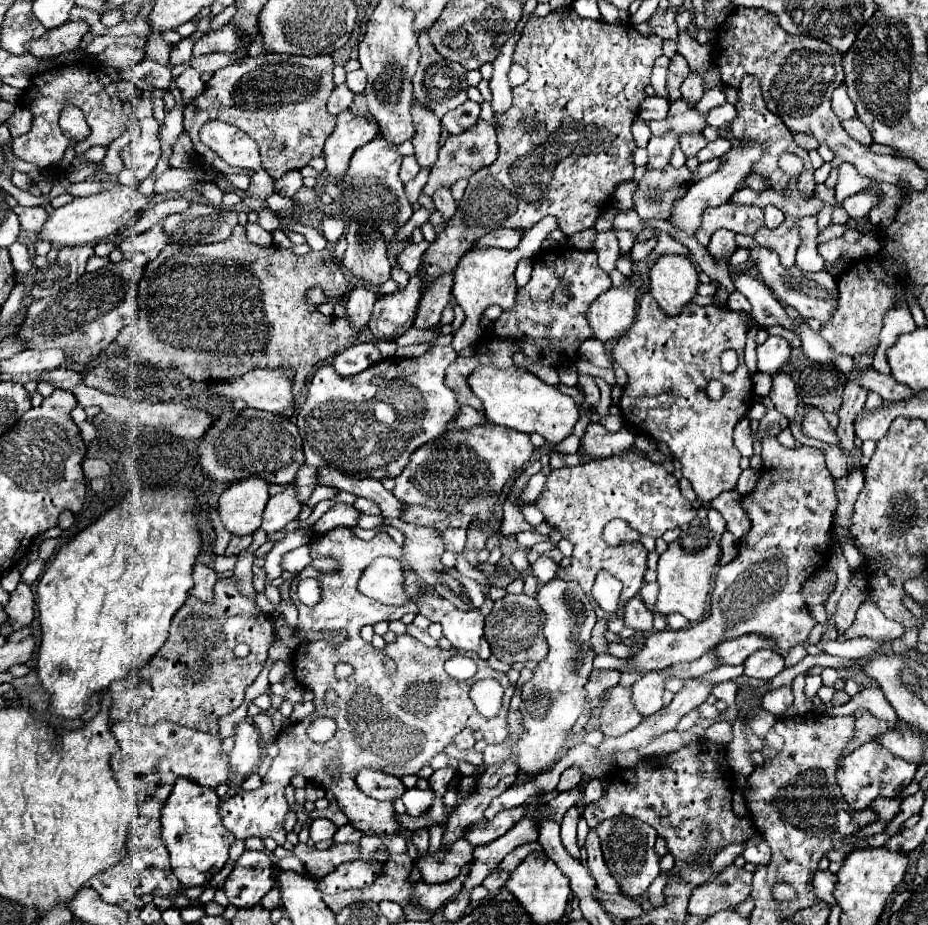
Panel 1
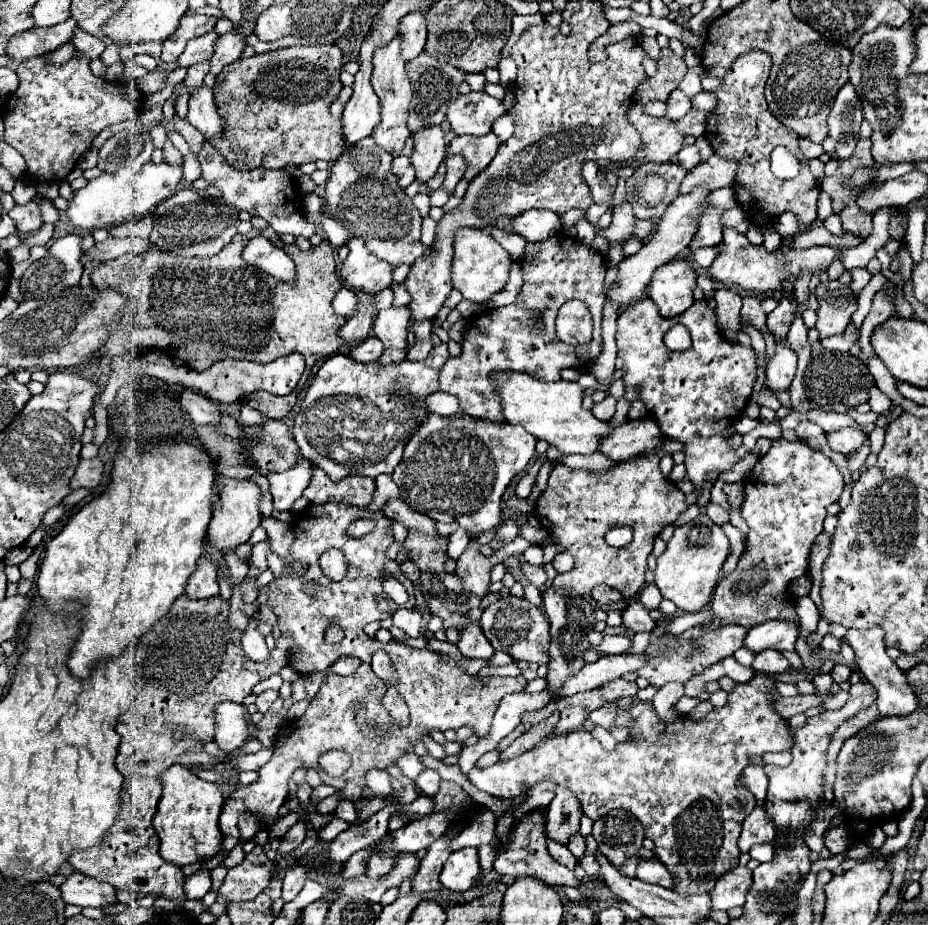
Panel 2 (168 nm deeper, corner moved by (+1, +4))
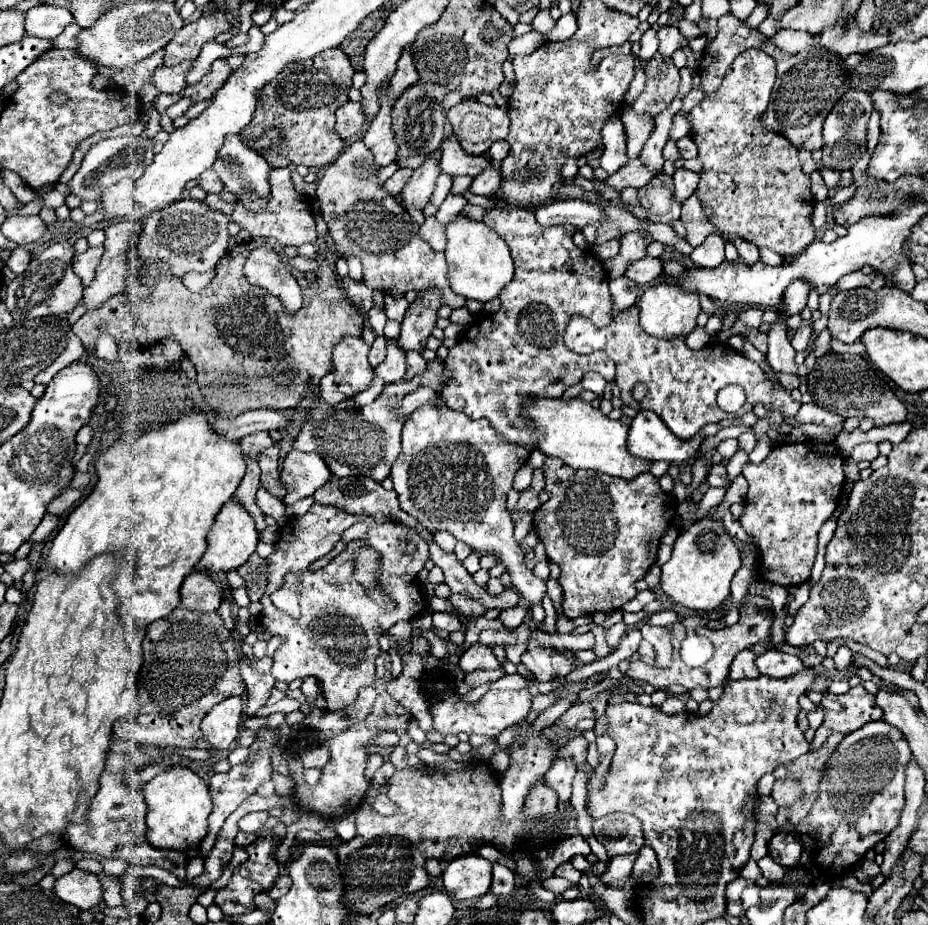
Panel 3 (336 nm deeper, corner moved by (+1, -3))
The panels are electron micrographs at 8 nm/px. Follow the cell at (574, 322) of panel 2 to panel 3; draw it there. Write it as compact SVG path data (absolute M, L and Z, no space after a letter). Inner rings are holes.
M631 306L625 312L621 312L609 326L601 330L595 328L585 316L574 315L567 322L563 340L565 346L575 354L588 355L595 350L605 350L609 358L617 364L615 382L621 388L623 404L635 410L655 412L665 422L665 426L677 438L683 440L697 436L705 424L743 416L745 412L753 410L753 404L757 402L765 404L767 410L779 410L785 418L795 416L801 406L791 398L791 394L785 388L773 386L757 362L749 360L743 352L737 352L723 342L711 342L701 350L691 350L685 344L683 336L677 336L673 340L661 340L647 334L639 326L637 306ZM637 382L643 382L647 386L647 396L641 402L633 402L631 398L631 390ZM727 384L739 384L747 394L745 406L735 414L723 412L715 402L717 392Z

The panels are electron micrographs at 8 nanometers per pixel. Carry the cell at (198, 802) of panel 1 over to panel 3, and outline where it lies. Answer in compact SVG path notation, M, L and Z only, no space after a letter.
M173 766L169 772L163 772L149 780L143 786L147 800L147 840L159 850L177 850L189 852L199 846L207 834L207 818L213 812L213 802L209 788L195 772L183 766Z

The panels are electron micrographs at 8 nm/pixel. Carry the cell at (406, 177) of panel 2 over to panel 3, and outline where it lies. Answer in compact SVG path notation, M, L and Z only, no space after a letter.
M399 168L383 186L385 186L385 190L389 192L389 194L393 194L393 196L397 196L401 190L403 190L403 186L407 184L407 180L411 178L411 174L413 174L413 170L411 168Z

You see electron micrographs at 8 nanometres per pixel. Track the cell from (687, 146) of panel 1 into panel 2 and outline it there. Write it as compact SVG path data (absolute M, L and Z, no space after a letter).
M689 145L689 147L683 147L681 149L681 153L677 155L679 157L679 165L685 169L685 171L691 171L693 167L697 167L699 165L699 161L701 161L701 157L699 157L699 149L695 147L695 145Z

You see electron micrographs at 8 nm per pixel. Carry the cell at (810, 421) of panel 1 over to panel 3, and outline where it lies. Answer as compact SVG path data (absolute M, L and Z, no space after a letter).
M857 444L851 452L851 458L855 462L861 462L861 460L875 460L879 456L879 450L877 450L877 444Z

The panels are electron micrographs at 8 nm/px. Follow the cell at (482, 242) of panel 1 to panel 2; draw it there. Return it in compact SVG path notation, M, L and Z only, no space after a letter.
M525 211L513 219L513 229L527 241L545 241L551 233L559 231L559 215L549 211Z

